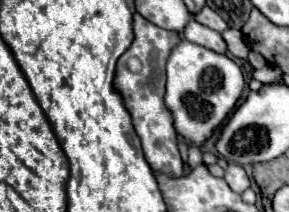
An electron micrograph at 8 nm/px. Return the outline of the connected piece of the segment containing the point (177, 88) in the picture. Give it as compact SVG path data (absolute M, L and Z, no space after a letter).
M182 40L168 58L166 74L166 106L174 114L176 132L196 146L202 146L202 142L210 138L210 134L224 122L244 90L240 66L226 54L218 54L194 42Z

